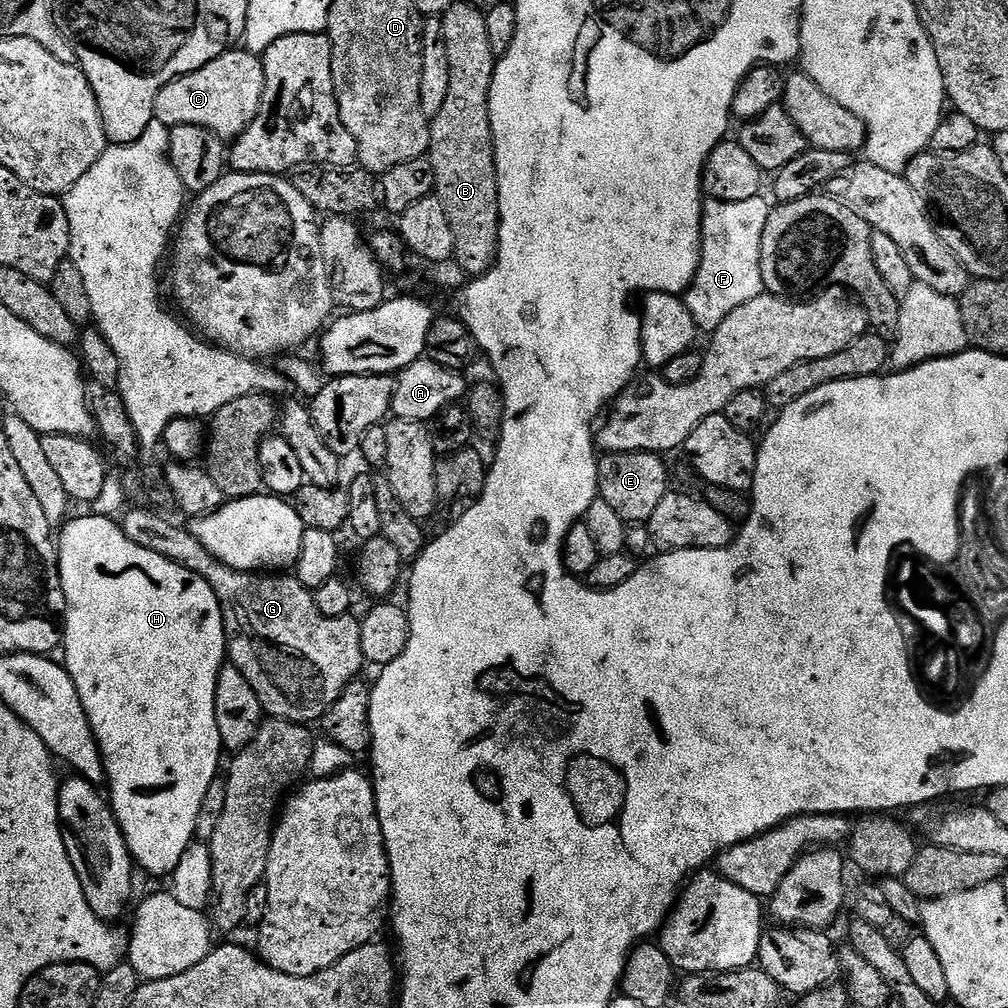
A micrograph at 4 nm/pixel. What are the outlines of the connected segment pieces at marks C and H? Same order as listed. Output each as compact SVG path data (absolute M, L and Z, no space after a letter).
M236 46L214 58L214 62L206 62L202 70L194 70L162 86L158 98L154 98L155 119L169 130L178 126L202 126L221 140L231 142L254 122L262 106L265 86L263 59L255 52Z
M80 516L69 519L58 532L58 555L60 557L60 581L66 598L66 610L62 621L62 663L67 668L74 686L78 690L78 698L82 698L82 710L86 710L86 718L90 722L90 730L94 730L94 738L100 747L104 759L104 775L106 792L110 797L112 813L120 824L122 834L126 838L128 853L137 865L140 864L152 876L171 877L172 872L182 862L182 854L197 839L196 823L202 810L202 798L206 798L206 790L210 790L210 782L218 778L216 772L220 768L220 752L222 745L218 734L218 718L214 714L214 694L220 667L226 662L228 655L228 639L220 618L220 603L210 590L210 582L189 568L176 564L173 560L162 558L162 554L154 554L154 550L146 550L146 546L138 546L126 538L123 527L104 516Z

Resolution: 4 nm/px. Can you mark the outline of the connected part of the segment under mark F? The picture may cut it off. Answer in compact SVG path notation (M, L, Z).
M763 195L746 198L746 202L704 200L704 217L700 235L700 265L696 278L682 299L690 310L697 329L711 334L738 306L750 298L765 295L762 282L762 230L766 230L770 204Z

